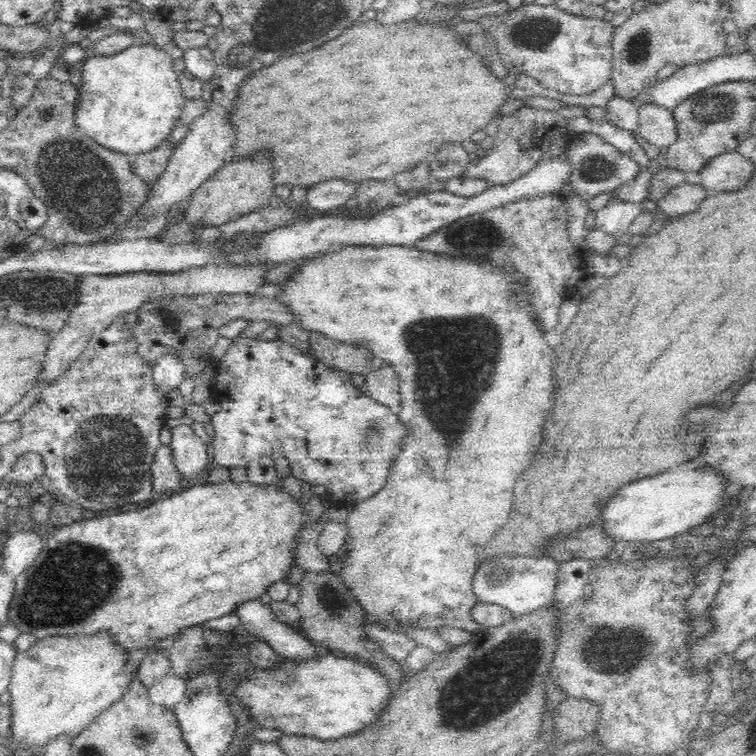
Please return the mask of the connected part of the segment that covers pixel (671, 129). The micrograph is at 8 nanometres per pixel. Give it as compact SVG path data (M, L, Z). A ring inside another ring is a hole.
M655 104L639 105L638 134L658 147L672 146L678 139L678 125L674 111Z

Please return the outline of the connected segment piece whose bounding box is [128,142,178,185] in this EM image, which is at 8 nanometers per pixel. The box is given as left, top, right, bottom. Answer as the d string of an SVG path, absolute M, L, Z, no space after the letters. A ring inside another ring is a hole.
M164 142L160 144L156 150L144 154L128 154L132 165L134 165L134 171L140 175L140 178L149 182L151 185L156 184L158 176L166 170L168 162L174 150L177 148L178 143L168 144Z

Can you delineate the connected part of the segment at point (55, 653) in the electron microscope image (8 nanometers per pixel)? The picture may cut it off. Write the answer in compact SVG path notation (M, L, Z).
M104 629L96 634L48 635L38 639L28 650L20 651L8 686L12 707L12 737L8 739L11 746L29 750L32 746L44 746L60 733L77 736L128 692L139 668L132 660L132 650L120 645L120 641Z

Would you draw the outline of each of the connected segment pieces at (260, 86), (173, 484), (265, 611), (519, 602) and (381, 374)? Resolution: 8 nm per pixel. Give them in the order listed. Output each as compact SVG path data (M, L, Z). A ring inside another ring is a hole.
M375 18L350 25L342 34L298 60L294 60L294 54L280 58L270 68L252 74L248 86L246 82L240 86L240 90L244 88L244 102L236 110L240 146L236 146L232 159L245 157L256 146L272 146L278 168L274 168L276 184L309 188L336 176L383 181L426 161L446 142L470 140L474 132L500 119L500 108L512 98L512 90L502 80L505 73L494 64L491 53L484 56L470 48L468 42L469 35L454 32L444 22L420 24L412 19L388 25Z
M162 446L158 448L152 464L152 483L158 494L177 492L182 487L184 475L180 473L174 462L172 447Z
M259 600L244 602L234 614L252 635L267 643L285 660L308 662L323 653L321 647L295 632L291 624L278 619L269 605Z
M502 556L477 567L472 590L476 593L478 602L502 605L519 616L538 611L547 605L551 606L555 600L561 566L560 562L548 556L536 556L536 558Z
M385 364L376 371L368 370L365 377L366 389L363 393L398 414L401 395L396 371L389 364Z

